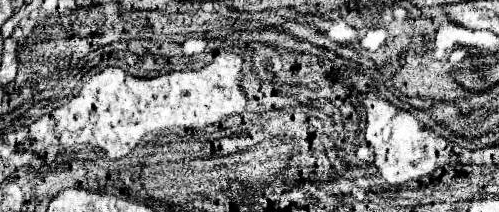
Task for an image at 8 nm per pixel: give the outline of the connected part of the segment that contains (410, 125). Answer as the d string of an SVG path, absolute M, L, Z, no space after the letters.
M370 86L370 92L362 102L366 108L366 142L374 148L374 166L380 170L380 176L388 184L402 186L408 180L430 176L438 168L446 168L446 160L460 160L464 164L470 164L474 152L468 150L468 146L458 146L452 140L436 136L432 130L424 130L414 114L386 102L376 88Z

